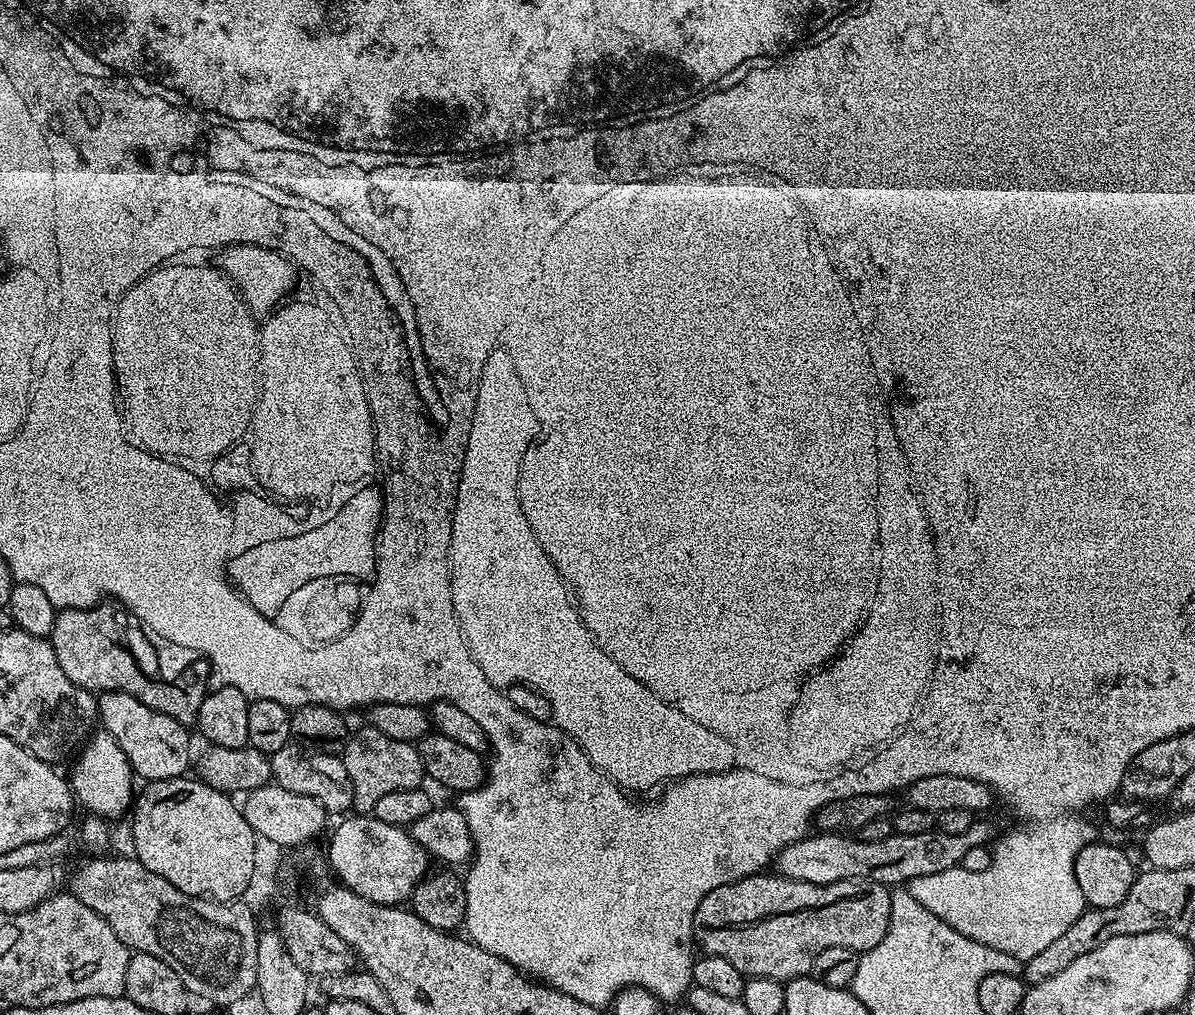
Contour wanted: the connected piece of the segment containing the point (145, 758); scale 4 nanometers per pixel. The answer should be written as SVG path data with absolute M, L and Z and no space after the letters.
M106 692L98 700L98 720L103 731L116 739L126 754L133 773L145 776L145 781L183 777L188 768L188 732L174 718L138 702L136 696L125 692Z

